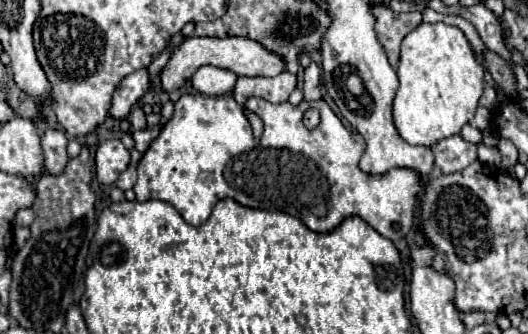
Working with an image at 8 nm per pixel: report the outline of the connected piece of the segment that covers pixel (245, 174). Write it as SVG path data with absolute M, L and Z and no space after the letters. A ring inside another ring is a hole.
M185 94L175 102L175 112L171 120L161 128L159 136L151 142L147 152L143 154L137 172L137 184L133 186L137 200L163 200L177 208L177 212L185 218L185 222L199 226L203 224L213 206L223 198L233 198L243 206L261 208L261 210L279 210L299 218L313 232L331 232L337 228L347 216L361 216L371 228L375 228L381 236L397 242L405 238L415 220L417 196L423 192L423 182L419 172L411 168L395 168L385 174L365 174L359 168L359 158L365 152L365 140L359 132L351 132L343 126L337 114L329 108L325 100L307 102L301 100L297 106L289 102L271 104L263 98L249 98L245 104L249 110L257 112L265 122L261 138L255 140L249 120L243 114L243 108L233 100L233 94L223 96L205 96L205 94ZM307 108L321 110L321 124L315 130L307 130L303 126L303 112Z

